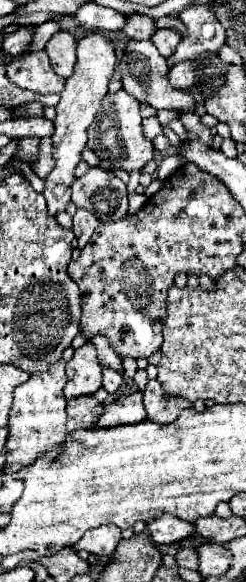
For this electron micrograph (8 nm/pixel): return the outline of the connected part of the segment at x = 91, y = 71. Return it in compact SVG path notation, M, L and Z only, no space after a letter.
M97 30L85 32L79 38L77 44L77 68L73 76L65 82L65 90L61 92L61 102L57 104L57 116L55 116L55 134L53 134L53 156L55 156L55 168L53 172L45 178L45 200L47 200L47 210L49 214L57 214L65 210L65 206L71 200L71 184L75 180L73 170L81 162L81 150L87 144L87 128L95 120L97 108L101 106L103 96L107 94L107 84L113 76L115 70L115 46L113 42L103 36Z

